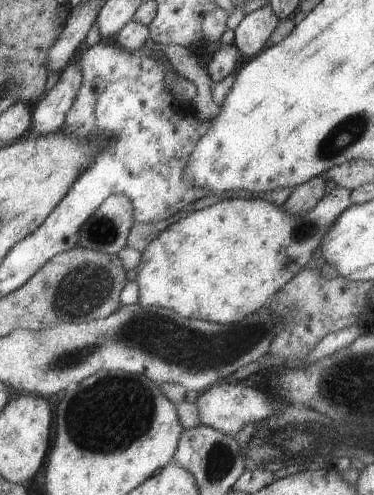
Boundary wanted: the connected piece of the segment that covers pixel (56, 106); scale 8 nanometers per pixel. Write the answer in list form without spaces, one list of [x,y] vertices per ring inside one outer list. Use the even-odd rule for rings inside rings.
[[[72,60],[64,69],[56,85],[36,104],[32,112],[31,136],[49,135],[60,131],[67,112],[72,108],[82,82],[81,70]]]

